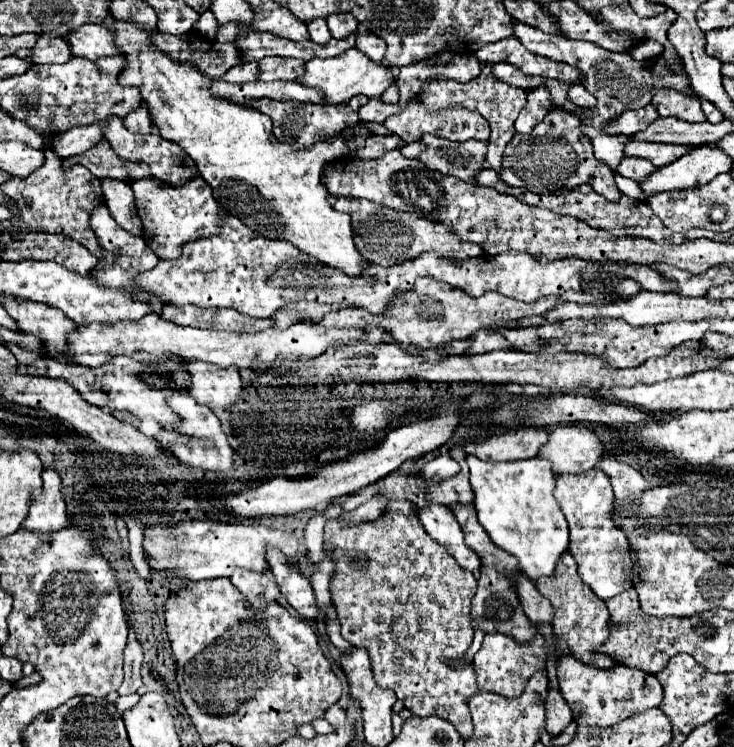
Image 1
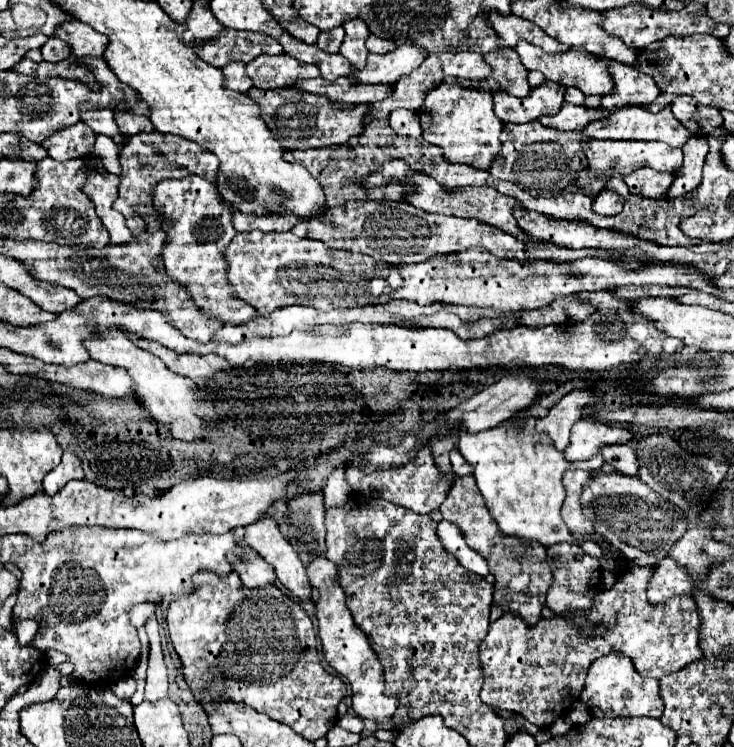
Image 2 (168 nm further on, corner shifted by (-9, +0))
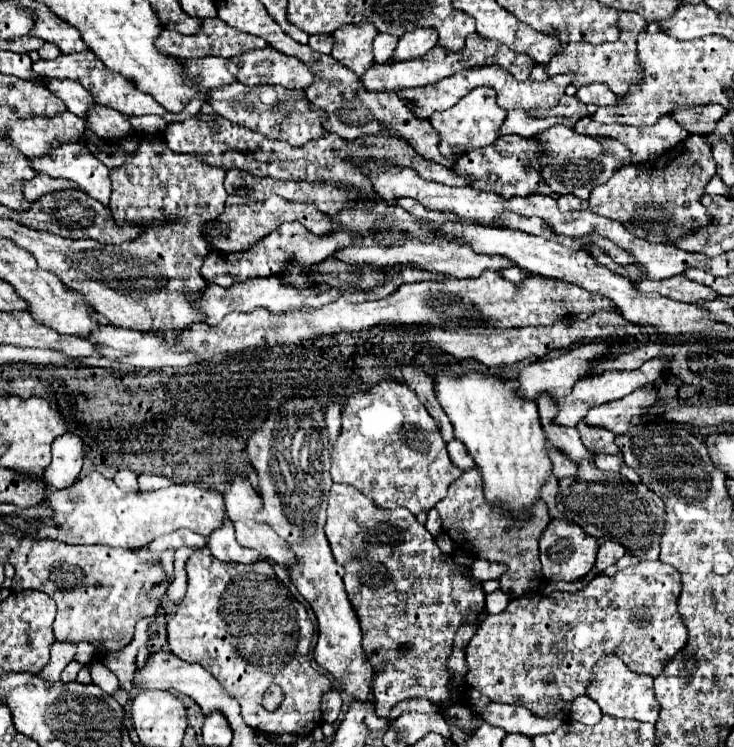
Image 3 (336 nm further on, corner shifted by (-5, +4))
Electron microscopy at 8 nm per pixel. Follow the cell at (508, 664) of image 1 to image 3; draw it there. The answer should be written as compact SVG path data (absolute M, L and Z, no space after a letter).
M642 560L636 566L618 570L614 576L598 574L588 582L586 588L574 594L550 592L548 596L532 594L516 598L506 606L504 612L488 616L474 634L472 644L468 644L466 660L470 672L466 682L494 702L524 706L536 716L566 720L570 716L572 700L588 694L586 688L588 682L592 682L592 666L596 666L602 656L616 654L632 672L652 678L660 676L664 664L684 648L688 638L686 626L676 612L680 590L680 572L676 572L674 566L668 566L660 560Z

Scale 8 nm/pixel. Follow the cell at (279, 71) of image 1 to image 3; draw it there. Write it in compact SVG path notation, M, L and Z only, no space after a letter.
M274 48L250 50L228 58L228 70L234 78L248 86L280 84L284 88L308 88L314 76L298 58L290 58Z

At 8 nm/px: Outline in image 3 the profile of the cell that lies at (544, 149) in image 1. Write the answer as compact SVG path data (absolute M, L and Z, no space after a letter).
M500 136L492 146L486 146L484 150L470 150L468 154L462 154L460 162L452 166L454 174L460 176L470 176L474 180L476 190L488 190L506 198L512 196L526 196L534 192L540 184L540 158L542 154L538 152L538 146L532 138L522 138L522 136Z

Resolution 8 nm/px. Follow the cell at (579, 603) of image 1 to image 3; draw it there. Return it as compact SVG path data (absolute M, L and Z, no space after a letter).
M550 520L546 530L540 536L540 560L542 560L542 574L548 582L558 580L580 580L584 578L594 562L596 562L598 542L590 534L586 534L580 526L568 520Z

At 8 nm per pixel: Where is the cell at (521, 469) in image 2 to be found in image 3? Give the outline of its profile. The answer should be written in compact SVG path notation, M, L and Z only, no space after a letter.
M440 370L434 376L434 384L436 398L454 426L454 436L464 442L484 476L488 502L502 502L514 518L524 520L528 516L528 506L540 498L540 488L552 472L536 402L516 398L516 380L504 382L474 370L464 374Z

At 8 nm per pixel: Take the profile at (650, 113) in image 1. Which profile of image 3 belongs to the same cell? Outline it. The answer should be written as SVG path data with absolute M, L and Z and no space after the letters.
M586 116L586 118L582 118L580 122L576 122L574 130L576 130L578 134L590 136L590 138L616 138L620 144L624 144L624 146L628 146L628 150L632 150L632 156L634 156L634 160L636 160L636 162L632 162L632 164L652 162L652 160L656 160L660 154L672 150L676 144L684 142L686 136L688 136L688 132L686 132L682 126L678 126L678 122L676 122L672 116L662 116L654 126L640 126L640 128L636 128L636 126L624 126L624 124L600 124L600 122L596 122L592 116Z

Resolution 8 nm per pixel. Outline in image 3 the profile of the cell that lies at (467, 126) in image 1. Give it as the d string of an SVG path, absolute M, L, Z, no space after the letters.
M478 86L476 90L466 94L456 106L452 106L450 110L444 110L444 112L436 112L430 118L432 126L442 136L440 150L446 158L450 158L452 152L456 152L456 150L468 152L472 148L482 148L482 146L492 144L498 138L498 130L504 120L506 120L506 110L502 110L496 104L496 92L488 90L486 86Z

